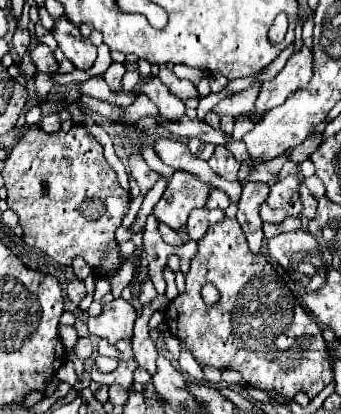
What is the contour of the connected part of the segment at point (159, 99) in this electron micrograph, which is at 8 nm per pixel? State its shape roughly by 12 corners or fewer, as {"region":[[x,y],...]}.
{"region":[[160,79],[142,85],[140,93],[150,97],[162,119],[184,117],[182,99],[172,95]]}

